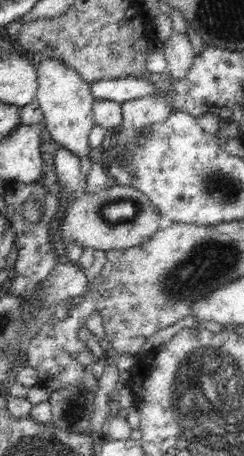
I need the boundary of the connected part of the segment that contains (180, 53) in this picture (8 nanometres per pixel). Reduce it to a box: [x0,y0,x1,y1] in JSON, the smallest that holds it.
[164,31,195,80]

